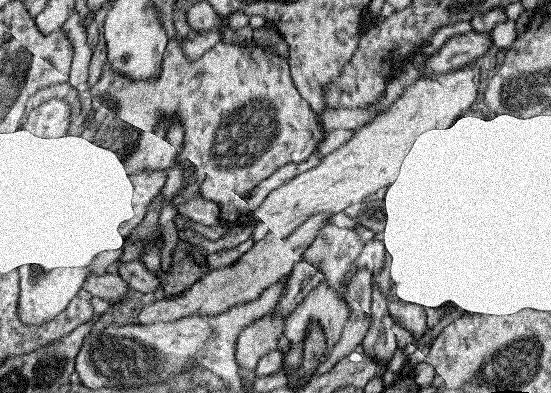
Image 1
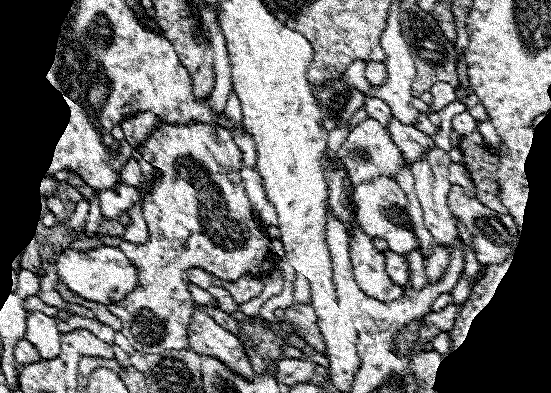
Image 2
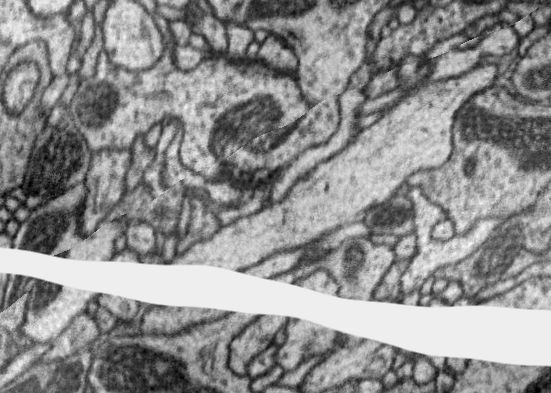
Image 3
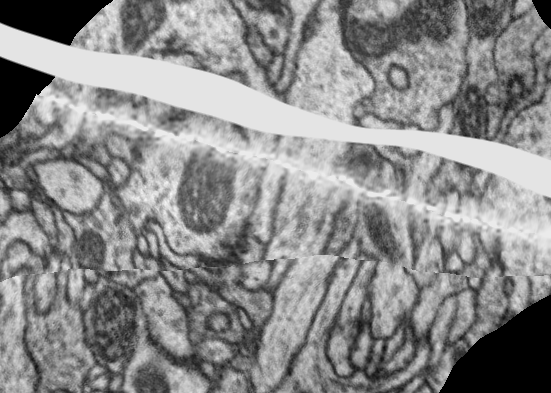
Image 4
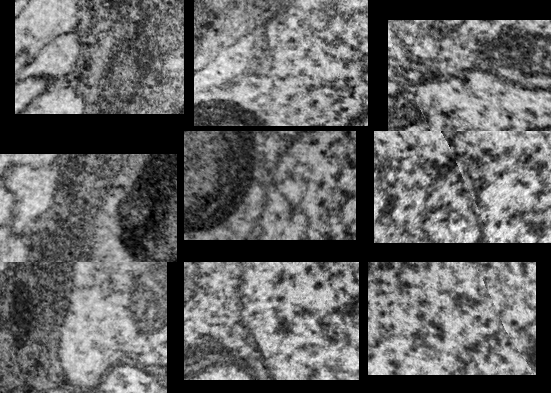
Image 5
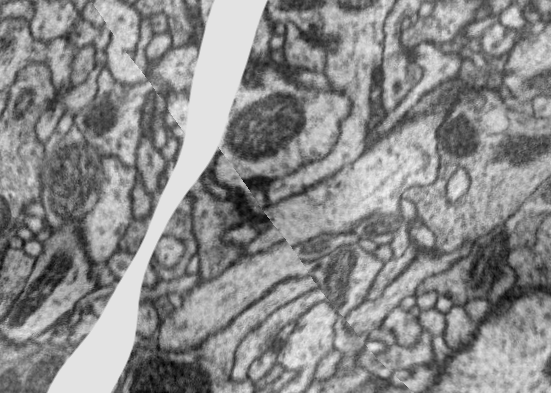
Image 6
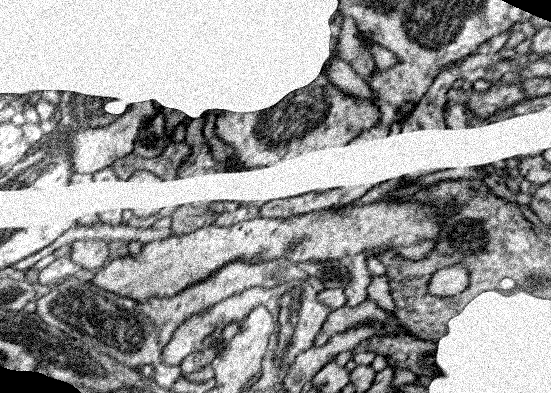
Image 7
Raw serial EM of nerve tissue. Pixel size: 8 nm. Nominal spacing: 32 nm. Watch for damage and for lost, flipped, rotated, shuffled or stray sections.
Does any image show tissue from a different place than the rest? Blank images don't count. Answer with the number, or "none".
5

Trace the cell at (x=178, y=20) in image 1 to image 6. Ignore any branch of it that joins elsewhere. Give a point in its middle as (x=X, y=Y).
(x=160, y=23)

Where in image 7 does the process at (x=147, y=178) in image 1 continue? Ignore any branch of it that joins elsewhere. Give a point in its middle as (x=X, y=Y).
(x=91, y=151)

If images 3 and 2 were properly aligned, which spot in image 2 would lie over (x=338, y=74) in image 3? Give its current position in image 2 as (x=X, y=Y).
(x=175, y=74)

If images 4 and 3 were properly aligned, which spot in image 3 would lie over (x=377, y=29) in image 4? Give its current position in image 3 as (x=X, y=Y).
(x=486, y=118)

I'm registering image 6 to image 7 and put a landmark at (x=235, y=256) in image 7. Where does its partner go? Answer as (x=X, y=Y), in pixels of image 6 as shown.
(x=284, y=272)

